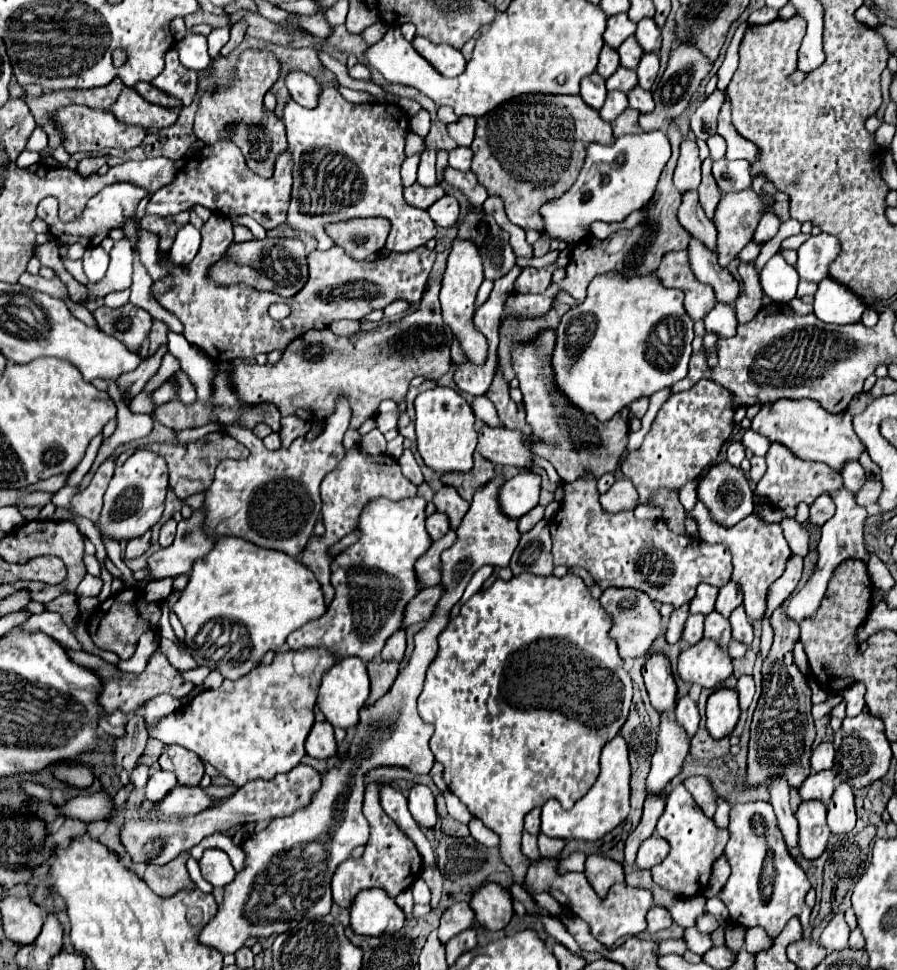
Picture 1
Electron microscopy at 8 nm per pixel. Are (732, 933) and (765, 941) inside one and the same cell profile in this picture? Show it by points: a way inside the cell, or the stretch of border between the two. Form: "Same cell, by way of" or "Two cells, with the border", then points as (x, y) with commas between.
Two cells, with the border (743, 948), (745, 928)

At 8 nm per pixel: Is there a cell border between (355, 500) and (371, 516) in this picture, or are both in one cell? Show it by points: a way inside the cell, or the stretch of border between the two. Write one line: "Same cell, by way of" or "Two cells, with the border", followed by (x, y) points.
Two cells, with the border (357, 528), (360, 522), (360, 515), (366, 508), (366, 505), (370, 504), (370, 501), (380, 497), (399, 501), (417, 495)

